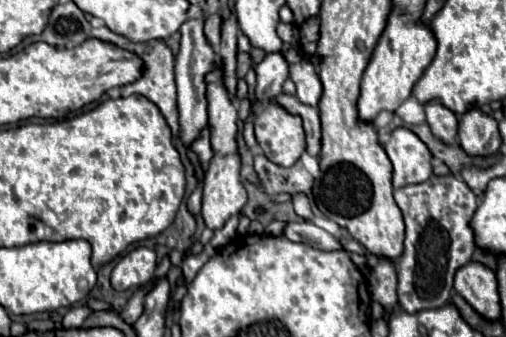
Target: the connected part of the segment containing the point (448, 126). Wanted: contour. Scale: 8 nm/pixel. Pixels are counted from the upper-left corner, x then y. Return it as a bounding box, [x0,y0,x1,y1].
[426,102,458,144]

